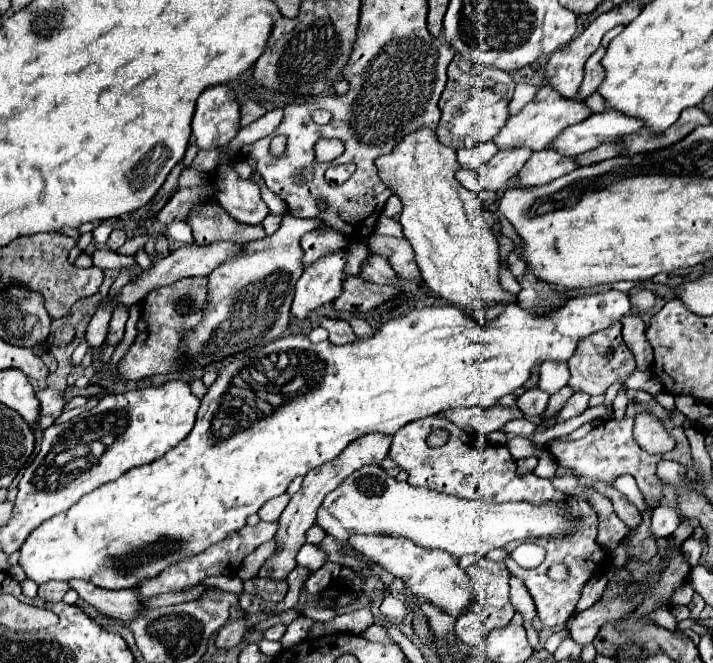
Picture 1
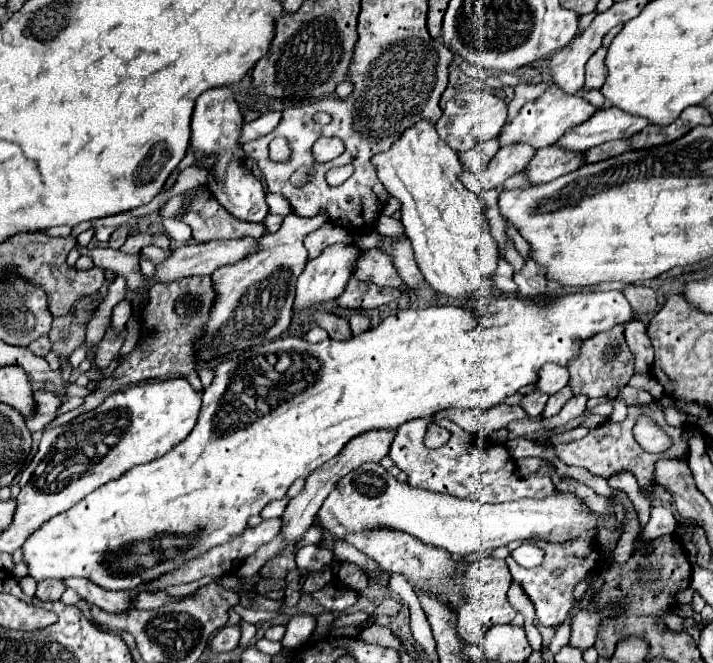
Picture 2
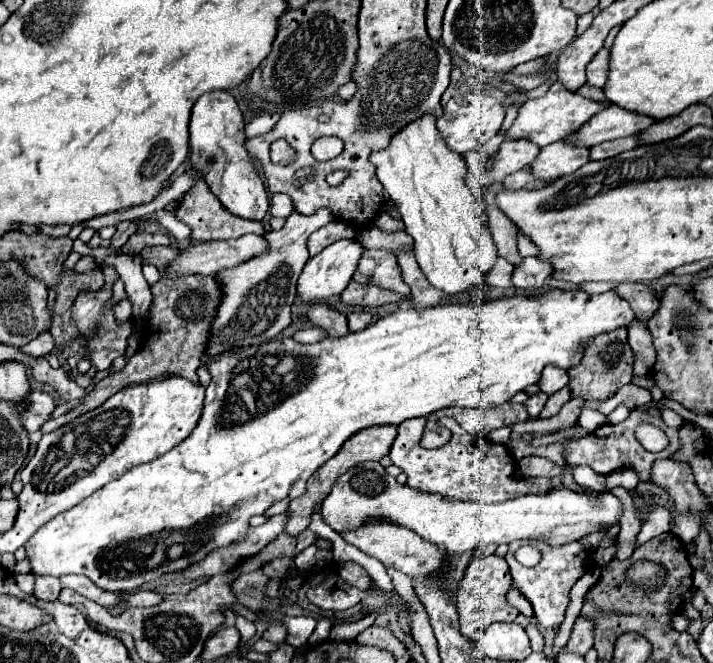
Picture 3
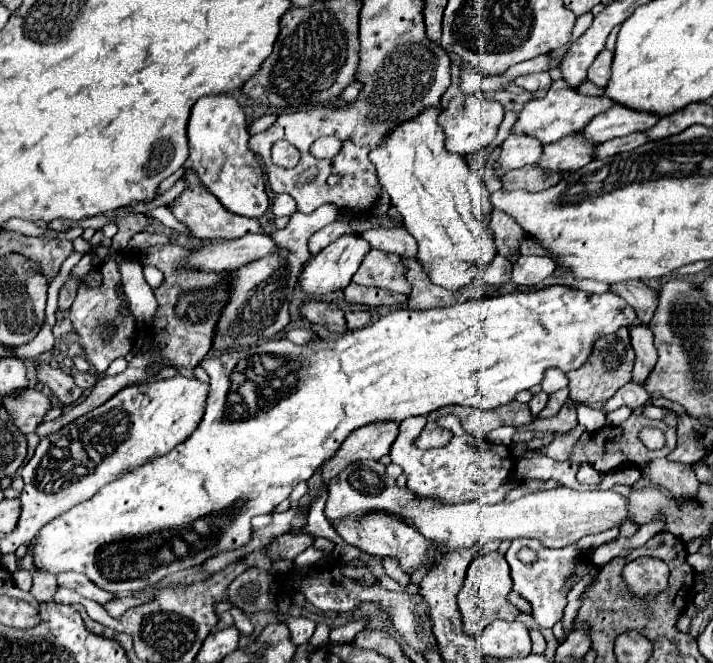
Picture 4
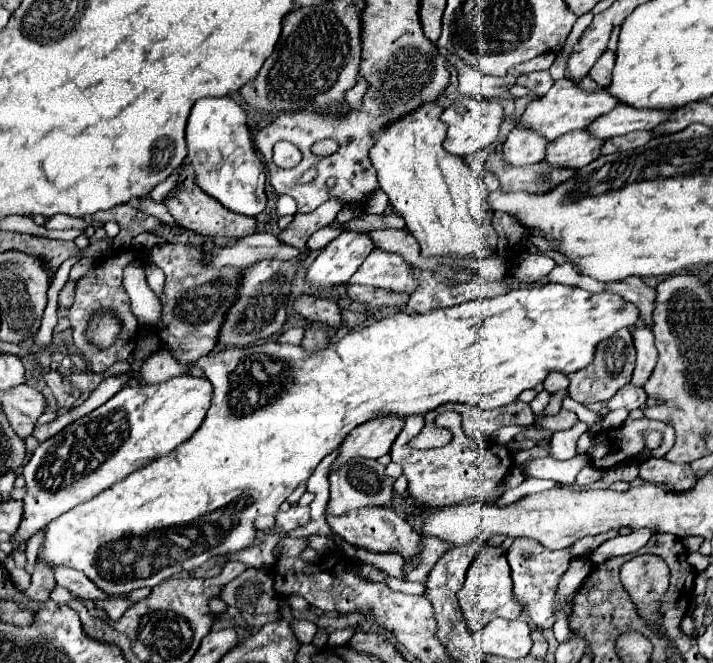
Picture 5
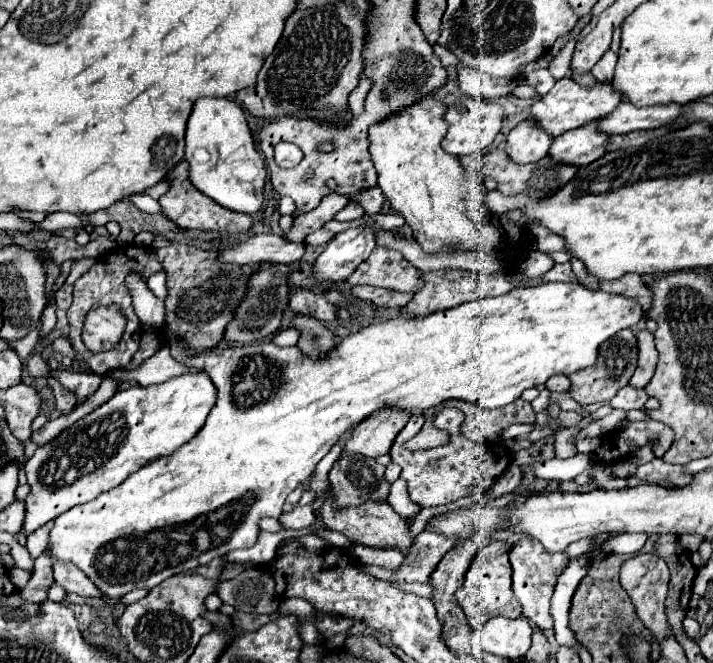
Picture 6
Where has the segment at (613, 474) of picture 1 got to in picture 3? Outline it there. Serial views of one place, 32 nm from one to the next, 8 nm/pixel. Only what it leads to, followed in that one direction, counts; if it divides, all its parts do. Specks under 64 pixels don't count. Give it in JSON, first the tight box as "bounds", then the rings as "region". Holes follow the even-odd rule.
{"bounds":[566,408,678,480],"region":[[[642,408],[642,410],[632,410],[630,416],[628,416],[622,424],[616,424],[616,426],[604,424],[604,426],[598,428],[596,432],[592,432],[592,434],[580,438],[580,440],[574,440],[574,442],[568,446],[568,450],[566,450],[566,462],[568,462],[568,464],[586,464],[586,466],[594,468],[594,472],[598,472],[598,474],[610,474],[610,472],[614,472],[614,470],[632,468],[638,474],[639,480],[649,480],[652,462],[654,462],[656,458],[668,458],[668,456],[672,456],[676,450],[678,450],[678,430],[676,430],[676,428],[668,428],[668,426],[662,422],[662,418],[652,418],[652,416],[648,416],[648,414],[646,414],[646,408]],[[642,422],[646,422],[646,424],[656,424],[660,430],[664,430],[664,432],[670,436],[670,446],[668,446],[666,450],[662,450],[662,452],[646,452],[646,450],[642,448],[642,444],[640,444],[640,442],[636,440],[636,436],[634,436],[636,426],[642,424]]]}

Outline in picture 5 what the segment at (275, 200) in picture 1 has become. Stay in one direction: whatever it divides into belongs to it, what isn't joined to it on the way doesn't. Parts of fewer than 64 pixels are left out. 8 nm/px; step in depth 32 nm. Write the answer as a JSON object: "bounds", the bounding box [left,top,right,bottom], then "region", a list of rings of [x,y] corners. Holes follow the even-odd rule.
{"bounds":[276,196,296,216],"region":[[[278,196],[278,200],[276,200],[276,212],[280,216],[286,216],[286,214],[294,216],[296,214],[296,202],[290,196]]]}

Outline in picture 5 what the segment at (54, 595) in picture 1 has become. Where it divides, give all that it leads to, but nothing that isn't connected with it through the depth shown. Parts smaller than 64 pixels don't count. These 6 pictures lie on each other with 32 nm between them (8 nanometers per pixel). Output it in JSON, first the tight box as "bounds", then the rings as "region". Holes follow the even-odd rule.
{"bounds":[26,560,56,602],"region":[[[36,560],[32,568],[30,586],[26,588],[26,598],[34,602],[46,602],[54,586],[56,586],[56,580],[54,580],[50,564],[46,560]]]}

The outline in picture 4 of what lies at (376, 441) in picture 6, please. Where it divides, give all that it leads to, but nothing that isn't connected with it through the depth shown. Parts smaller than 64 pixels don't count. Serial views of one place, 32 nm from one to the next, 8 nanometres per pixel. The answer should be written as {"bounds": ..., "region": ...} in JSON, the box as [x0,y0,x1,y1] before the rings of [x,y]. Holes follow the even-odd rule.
{"bounds":[322,420,400,482],"region":[[[386,420],[386,422],[374,422],[366,424],[362,428],[356,428],[342,444],[342,448],[336,452],[322,476],[326,482],[334,478],[334,474],[342,472],[342,466],[356,462],[356,460],[380,460],[384,454],[390,452],[392,442],[396,440],[400,430],[400,422]]]}

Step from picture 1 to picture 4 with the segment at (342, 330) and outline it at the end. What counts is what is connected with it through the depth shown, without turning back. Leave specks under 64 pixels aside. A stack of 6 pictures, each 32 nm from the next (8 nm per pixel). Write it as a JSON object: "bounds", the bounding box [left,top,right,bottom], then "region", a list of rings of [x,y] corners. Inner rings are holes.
{"bounds":[300,300,346,332],"region":[[[306,300],[300,306],[300,312],[304,318],[308,318],[312,324],[322,324],[330,332],[344,332],[346,320],[344,312],[332,304],[332,302],[320,302],[320,300]]]}

